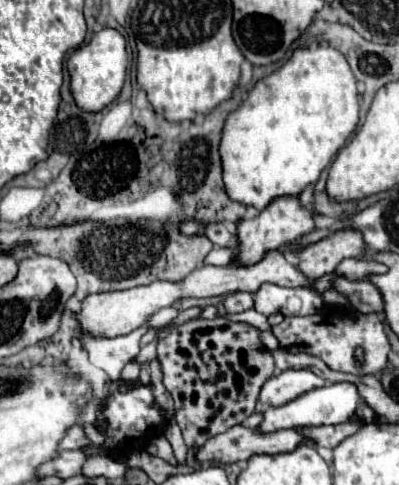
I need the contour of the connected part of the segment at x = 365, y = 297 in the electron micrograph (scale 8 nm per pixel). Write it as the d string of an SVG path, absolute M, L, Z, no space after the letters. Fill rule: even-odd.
M337 278L333 284L335 290L339 290L341 294L345 294L351 302L351 306L363 314L369 312L383 312L383 296L377 290L377 286L373 286L369 280L361 280L361 282L349 282L345 278Z

